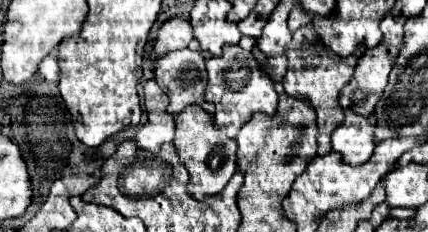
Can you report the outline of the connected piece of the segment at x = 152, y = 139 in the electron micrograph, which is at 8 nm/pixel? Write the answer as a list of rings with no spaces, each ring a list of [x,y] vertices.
[[[149,79],[145,83],[143,93],[145,93],[147,123],[139,129],[139,133],[135,135],[135,141],[137,141],[137,147],[157,153],[163,143],[173,141],[175,119],[171,113],[167,113],[169,95],[155,83],[155,79]]]

